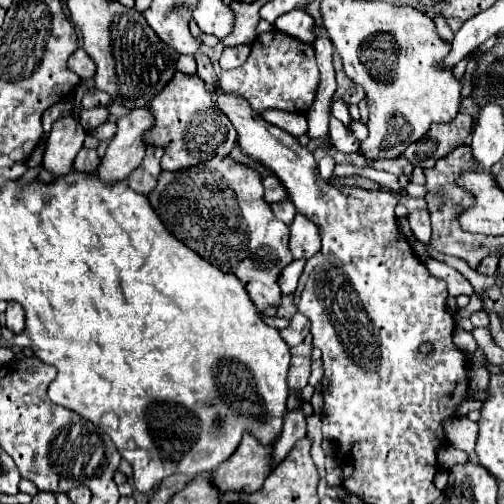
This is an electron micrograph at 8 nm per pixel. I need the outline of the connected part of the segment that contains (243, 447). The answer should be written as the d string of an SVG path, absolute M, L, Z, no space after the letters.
M249 430L239 448L215 472L213 482L225 494L229 490L255 492L273 470L273 444L263 446Z

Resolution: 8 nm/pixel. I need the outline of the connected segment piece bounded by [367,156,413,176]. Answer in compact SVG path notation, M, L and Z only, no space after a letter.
M397 156L397 158L391 158L391 160L367 160L367 166L371 166L379 171L391 172L391 174L401 174L401 172L407 172L411 174L411 162L405 160L403 156Z

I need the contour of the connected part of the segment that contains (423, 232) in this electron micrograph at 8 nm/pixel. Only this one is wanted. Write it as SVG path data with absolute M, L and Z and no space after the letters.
M427 208L413 210L409 214L409 226L411 226L411 232L415 234L415 238L419 238L421 242L431 240L431 220L429 220L429 210Z

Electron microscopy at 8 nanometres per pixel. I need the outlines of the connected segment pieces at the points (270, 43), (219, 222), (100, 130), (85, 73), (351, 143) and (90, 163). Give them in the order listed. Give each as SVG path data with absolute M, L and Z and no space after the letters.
M279 30L257 36L251 44L251 56L247 58L247 62L235 70L221 72L221 90L247 100L257 114L269 108L303 114L315 100L317 84L319 68L315 64L313 46L303 44Z
M213 156L193 168L161 172L149 200L175 238L197 250L219 270L231 272L243 282L257 310L263 312L281 302L277 280L281 270L293 262L289 228L275 218L271 204L265 202L259 170L241 164L231 156Z
M105 122L105 124L97 126L95 130L91 130L91 136L95 136L97 140L111 140L113 134L115 134L115 124L113 122Z
M77 48L71 58L69 58L69 68L79 74L81 78L93 78L95 76L95 62L93 58L83 50L83 48Z
M331 116L331 122L329 122L329 132L331 132L331 142L337 150L341 150L341 152L361 152L361 142L355 136L351 136L343 128L343 124L339 124L339 120L333 118L333 116Z
M81 148L73 162L73 168L79 172L95 172L99 168L99 162L101 158L95 148Z

